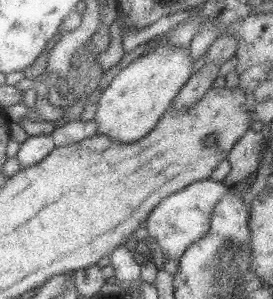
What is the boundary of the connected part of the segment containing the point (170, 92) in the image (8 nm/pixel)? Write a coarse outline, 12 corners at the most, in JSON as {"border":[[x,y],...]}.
{"border":[[158,46],[103,90],[96,135],[132,143],[169,110],[194,62]]}

